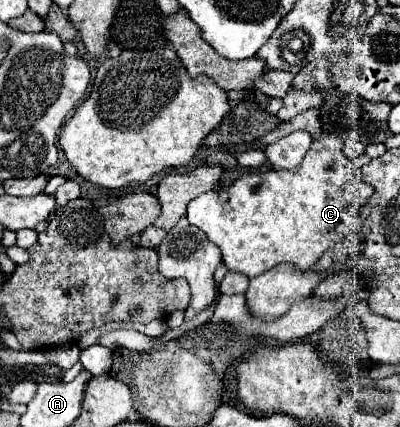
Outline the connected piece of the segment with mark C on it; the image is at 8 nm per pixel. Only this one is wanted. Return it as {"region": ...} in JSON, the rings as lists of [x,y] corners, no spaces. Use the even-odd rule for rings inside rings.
{"region":[[[327,134],[321,140],[313,140],[299,168],[249,172],[239,176],[227,188],[217,188],[193,198],[187,206],[187,220],[193,226],[201,228],[207,238],[221,248],[223,262],[229,270],[255,278],[281,262],[291,262],[299,270],[311,268],[325,250],[338,242],[341,242],[341,250],[359,246],[359,226],[363,226],[361,208],[363,204],[367,204],[373,192],[375,190],[363,182],[361,170],[353,166],[353,162],[345,156],[343,140],[337,134]]]}

